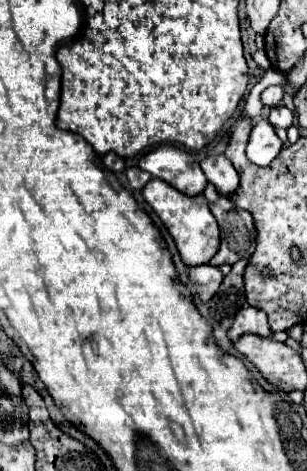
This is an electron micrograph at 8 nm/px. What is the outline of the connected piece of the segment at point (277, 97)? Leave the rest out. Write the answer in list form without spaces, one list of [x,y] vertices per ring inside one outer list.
[[[275,85],[275,87],[267,87],[263,93],[261,93],[261,101],[265,107],[275,107],[281,103],[283,99],[283,85]]]

